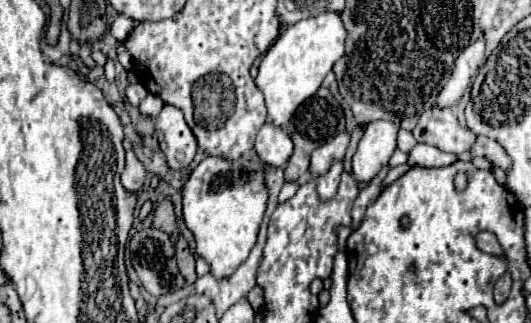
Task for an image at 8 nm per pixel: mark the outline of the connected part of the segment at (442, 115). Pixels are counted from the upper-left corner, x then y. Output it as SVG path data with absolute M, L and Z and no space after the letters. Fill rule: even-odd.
M432 107L424 111L412 133L418 143L426 143L454 155L468 151L476 141L476 135L458 123L452 107Z

